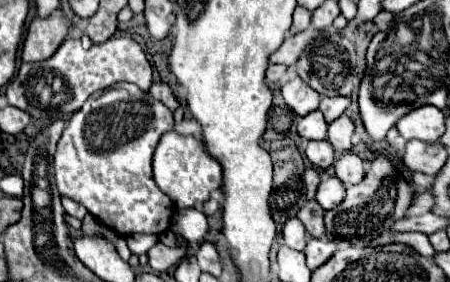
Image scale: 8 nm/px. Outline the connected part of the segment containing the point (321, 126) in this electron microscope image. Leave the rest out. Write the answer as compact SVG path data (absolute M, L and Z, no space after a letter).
M312 111L306 117L298 119L296 125L296 133L304 139L304 141L322 141L326 139L326 121L320 115L320 111Z

